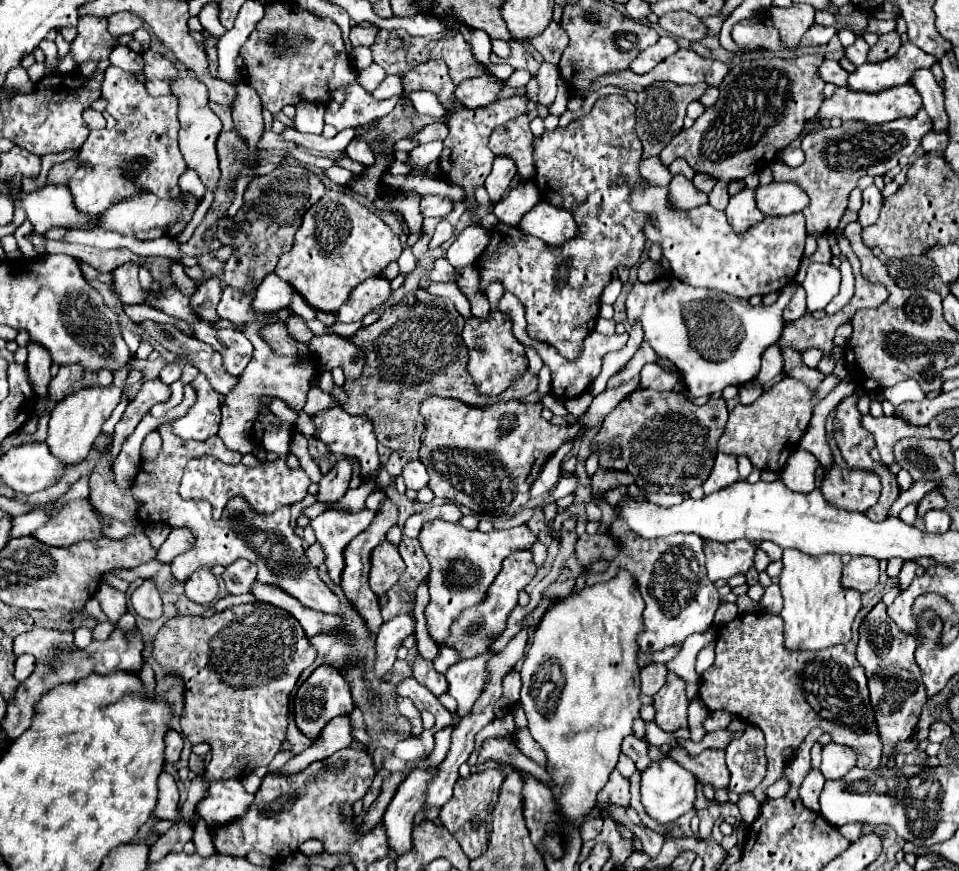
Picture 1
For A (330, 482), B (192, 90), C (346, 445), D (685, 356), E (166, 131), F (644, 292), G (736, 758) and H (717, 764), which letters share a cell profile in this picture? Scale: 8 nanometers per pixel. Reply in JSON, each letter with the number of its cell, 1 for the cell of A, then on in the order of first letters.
{"A":1,"B":2,"C":3,"D":4,"E":5,"F":4,"G":6,"H":7}

